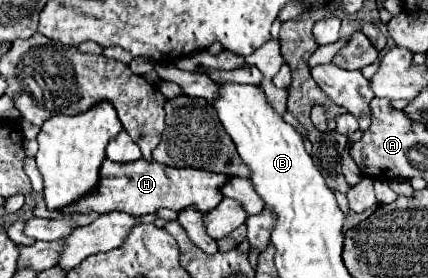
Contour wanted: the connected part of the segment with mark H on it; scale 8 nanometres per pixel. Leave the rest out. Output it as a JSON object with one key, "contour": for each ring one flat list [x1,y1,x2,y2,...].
{"contour":[[109,159,103,161,99,173,99,189,91,193,91,197,83,197,83,201,75,201,75,205,67,205,67,209,59,209,63,213,111,213,125,211,131,215,155,213,161,207,181,211,189,205,195,205,199,211,207,213,219,205,223,199,219,187,227,181,227,175,211,173,203,169,177,169,169,165,161,165,155,161,133,161,133,163,113,163]]}

